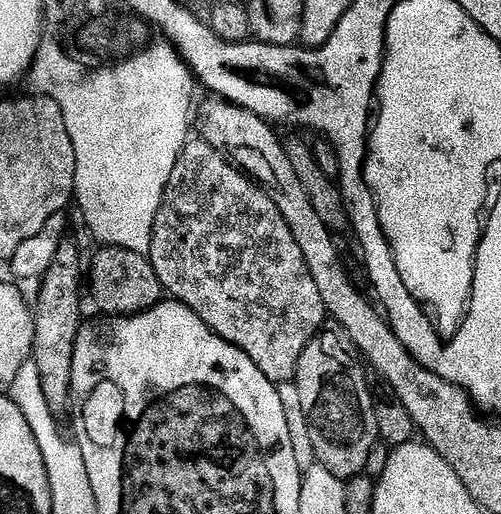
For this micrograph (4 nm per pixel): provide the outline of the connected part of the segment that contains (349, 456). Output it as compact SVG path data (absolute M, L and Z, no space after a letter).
M334 323L320 329L317 336L307 344L295 372L293 383L297 391L301 391L301 407L309 423L315 460L329 471L333 471L333 475L344 479L360 476L366 470L363 468L366 467L367 460L370 459L371 452L379 441L377 415L373 411L373 389L372 386L367 386L366 372L368 373L368 370L360 358L353 339L349 339L346 331Z

